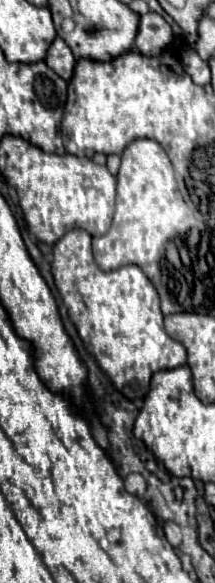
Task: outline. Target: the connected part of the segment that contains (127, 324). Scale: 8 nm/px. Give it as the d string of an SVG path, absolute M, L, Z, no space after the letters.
M73 229L55 243L51 273L85 349L123 397L143 399L153 373L187 363L185 347L163 329L159 295L147 275L137 265L101 271L95 265L87 231Z

